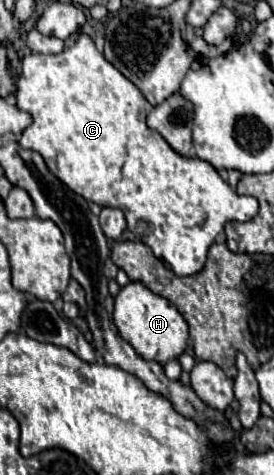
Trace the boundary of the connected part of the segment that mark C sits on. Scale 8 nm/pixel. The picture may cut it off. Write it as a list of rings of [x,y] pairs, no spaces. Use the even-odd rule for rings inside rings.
[[[86,33],[58,55],[30,53],[22,59],[22,71],[16,83],[16,107],[32,117],[32,123],[18,139],[20,147],[40,153],[52,175],[64,181],[76,195],[100,207],[122,209],[128,229],[136,239],[148,245],[180,277],[194,275],[204,267],[208,247],[224,229],[226,221],[250,221],[258,213],[256,197],[238,195],[210,163],[178,155],[160,133],[146,125],[148,101],[134,83],[104,59]]]

